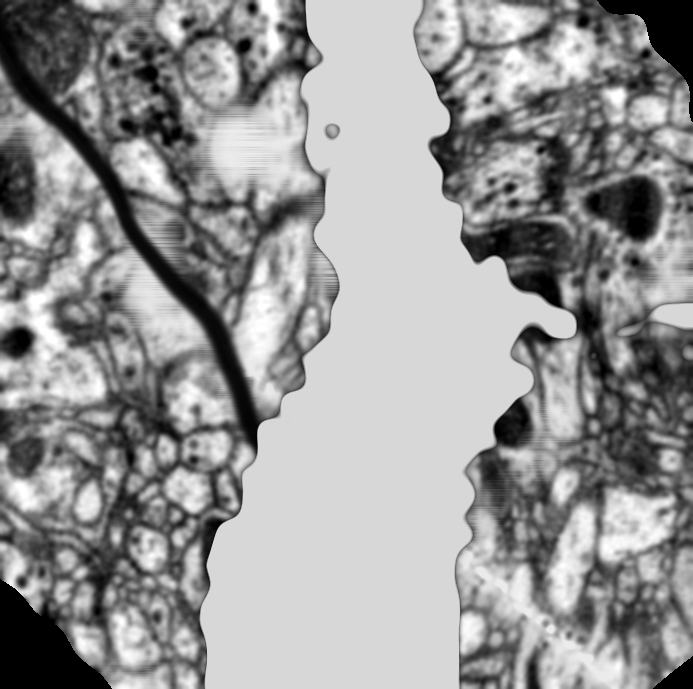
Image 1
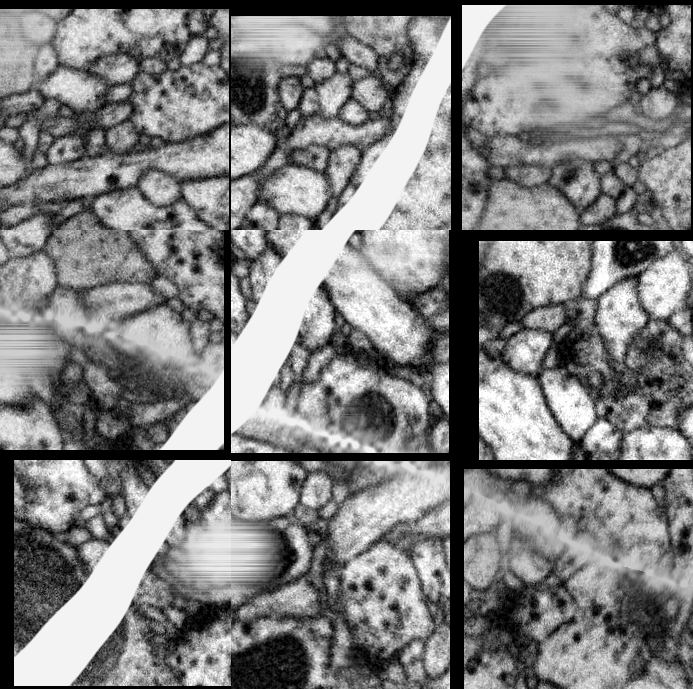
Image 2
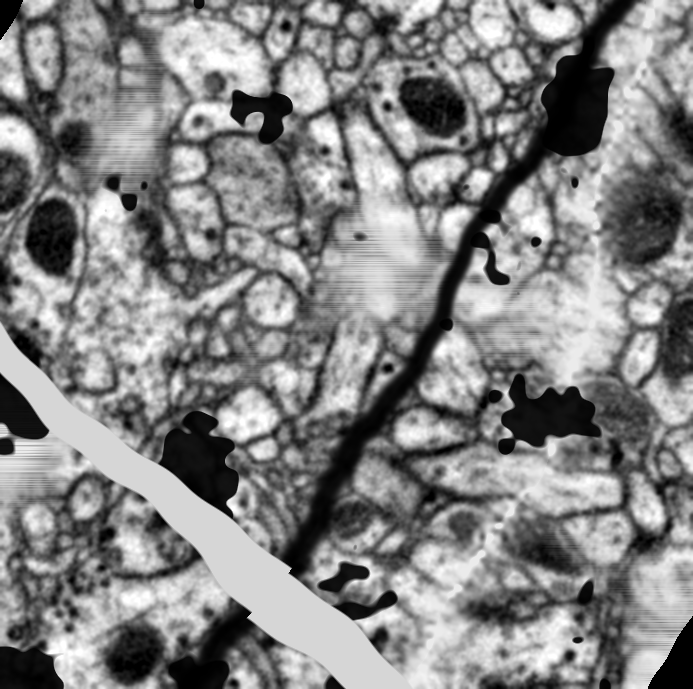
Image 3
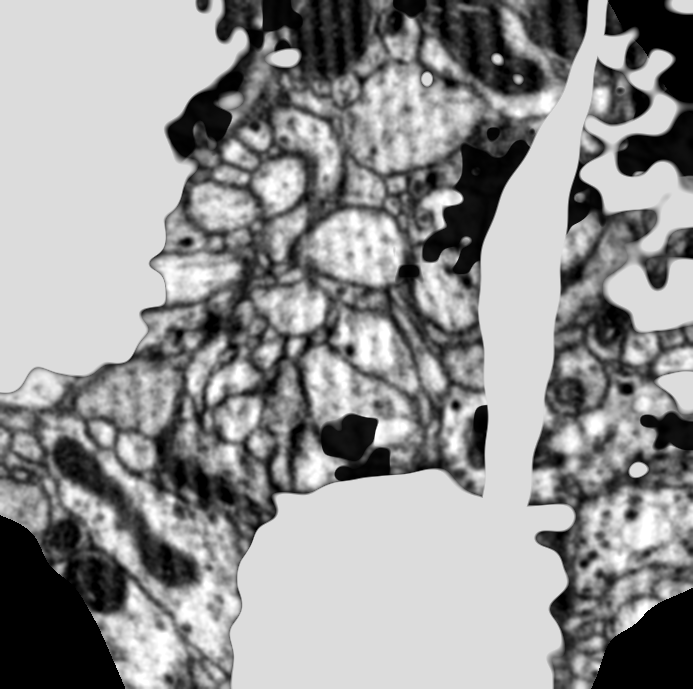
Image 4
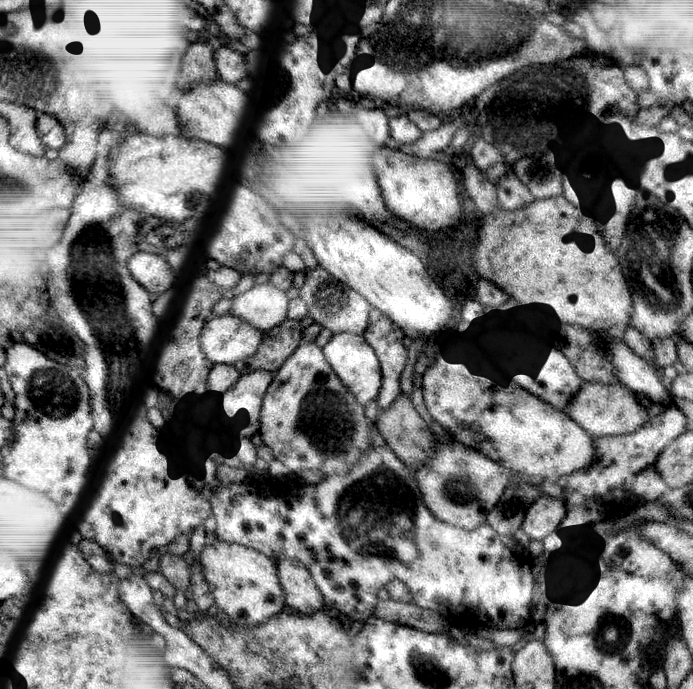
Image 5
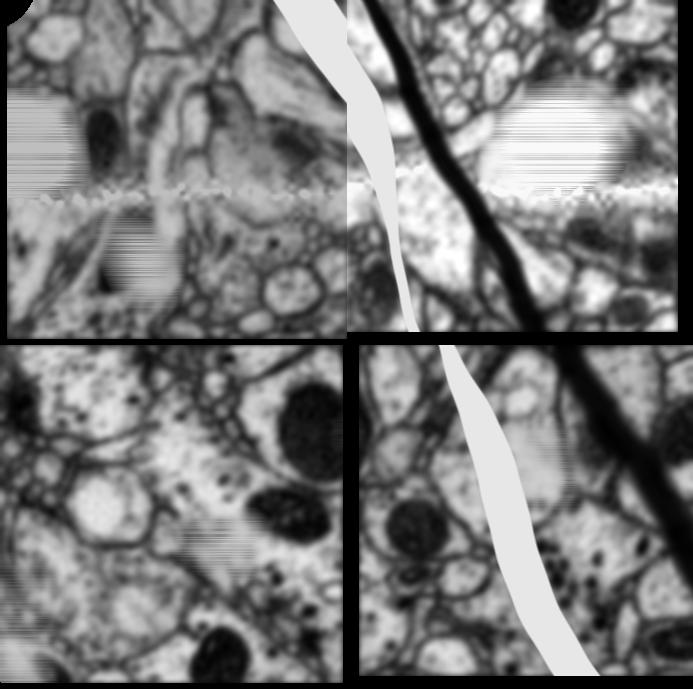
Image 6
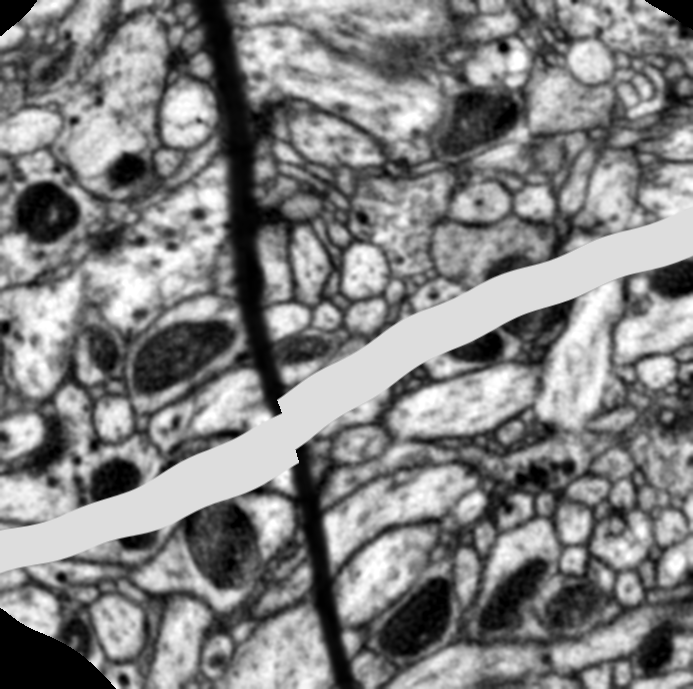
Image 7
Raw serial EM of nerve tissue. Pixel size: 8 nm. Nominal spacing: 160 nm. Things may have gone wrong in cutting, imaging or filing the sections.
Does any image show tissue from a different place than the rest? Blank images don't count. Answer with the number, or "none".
none

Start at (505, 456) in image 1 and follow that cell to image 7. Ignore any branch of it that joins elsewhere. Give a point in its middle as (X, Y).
(311, 263)

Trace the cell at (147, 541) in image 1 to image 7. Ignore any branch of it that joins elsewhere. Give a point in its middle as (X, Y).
(625, 541)

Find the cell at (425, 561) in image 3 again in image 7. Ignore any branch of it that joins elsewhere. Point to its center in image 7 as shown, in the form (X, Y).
(112, 419)

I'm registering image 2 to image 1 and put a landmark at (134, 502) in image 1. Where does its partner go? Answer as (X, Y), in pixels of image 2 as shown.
(338, 64)

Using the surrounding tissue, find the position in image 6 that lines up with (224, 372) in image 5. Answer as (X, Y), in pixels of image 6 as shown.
(260, 322)

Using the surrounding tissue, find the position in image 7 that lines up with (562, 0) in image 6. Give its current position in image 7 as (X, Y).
(669, 617)

